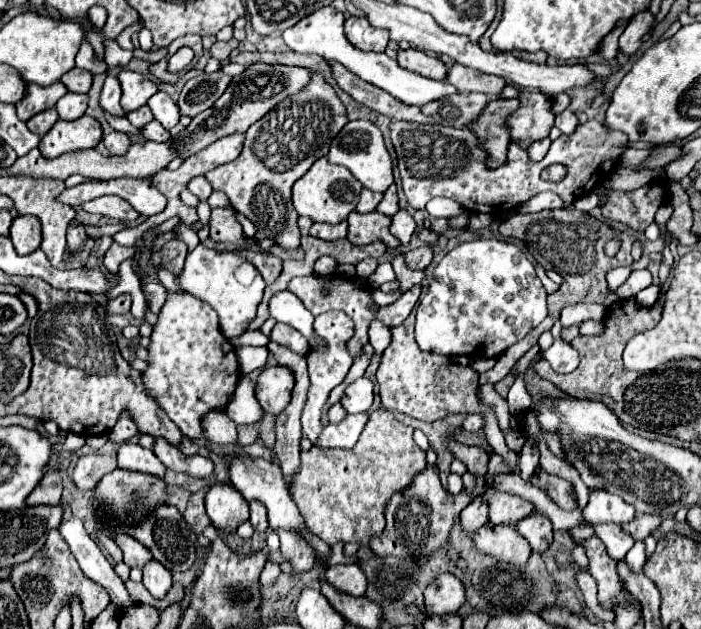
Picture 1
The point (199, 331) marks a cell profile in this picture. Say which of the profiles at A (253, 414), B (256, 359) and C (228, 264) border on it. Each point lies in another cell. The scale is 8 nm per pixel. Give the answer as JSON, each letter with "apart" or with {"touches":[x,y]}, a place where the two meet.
{"A":{"touches":[236,385]},"B":{"touches":[237,363]},"C":{"touches":[211,307]}}

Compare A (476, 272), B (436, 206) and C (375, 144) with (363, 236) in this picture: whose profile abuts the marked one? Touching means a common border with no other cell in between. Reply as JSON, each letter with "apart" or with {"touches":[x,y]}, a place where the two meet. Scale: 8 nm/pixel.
{"A":"apart","B":"apart","C":"apart"}

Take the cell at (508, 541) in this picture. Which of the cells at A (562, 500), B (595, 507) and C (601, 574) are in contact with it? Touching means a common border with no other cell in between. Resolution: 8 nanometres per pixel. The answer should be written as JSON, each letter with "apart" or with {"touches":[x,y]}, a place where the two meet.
{"A":"apart","B":"apart","C":"apart"}

